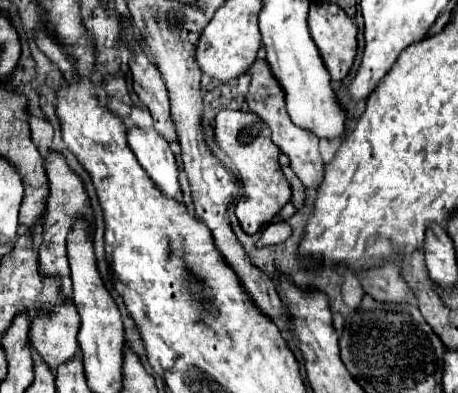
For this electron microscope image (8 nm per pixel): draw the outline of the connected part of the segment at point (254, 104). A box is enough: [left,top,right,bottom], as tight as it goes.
[246,58,324,188]

